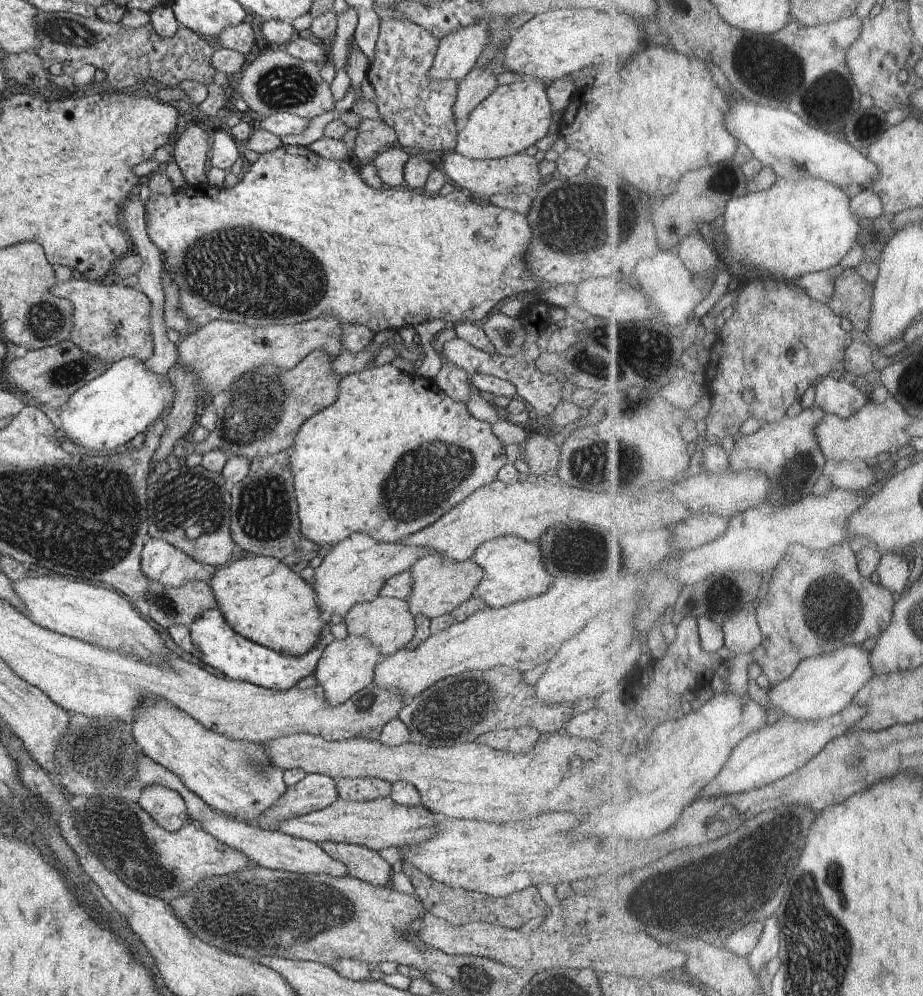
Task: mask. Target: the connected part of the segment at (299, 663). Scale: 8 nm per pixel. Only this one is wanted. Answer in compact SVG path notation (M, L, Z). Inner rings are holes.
M218 608L202 612L189 626L189 631L192 642L198 650L198 656L206 666L212 666L212 668L220 670L225 677L251 682L252 684L278 691L290 690L302 678L315 674L322 653L326 646L335 639L335 636L331 633L331 624L328 621L321 630L318 644L315 644L308 654L304 654L304 656L288 656L262 646L252 639L240 636L226 622L226 618Z

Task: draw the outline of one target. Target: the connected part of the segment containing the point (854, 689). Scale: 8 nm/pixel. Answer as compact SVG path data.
M850 644L836 652L811 656L786 682L769 690L771 703L780 714L794 718L815 721L832 718L856 703L858 694L878 674L873 656L874 652L869 652L863 644Z

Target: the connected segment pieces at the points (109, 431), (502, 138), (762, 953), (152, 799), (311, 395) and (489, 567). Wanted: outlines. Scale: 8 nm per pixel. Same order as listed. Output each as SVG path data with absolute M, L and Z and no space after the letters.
M124 357L115 363L112 363L106 372L103 372L98 378L90 381L90 384L82 386L72 394L68 400L68 406L60 414L60 424L58 438L70 440L72 444L84 446L90 450L112 450L122 444L126 444L140 433L146 433L149 428L158 420L166 417L174 408L174 396L176 396L176 386L172 384L173 372L156 376L146 368L145 362L138 358Z
M529 78L514 84L498 85L479 102L465 125L457 132L455 152L471 159L495 159L524 153L549 134L552 108L547 94L548 83Z
M772 916L768 920L768 928L766 928L758 948L749 956L756 972L764 973L763 968L766 968L776 956L780 956L780 952L782 952L782 930L780 928L782 928L780 920L776 916Z
M152 784L142 788L137 803L167 831L177 831L188 822L186 802L179 792L166 786Z
M318 348L290 370L262 366L240 376L230 388L212 396L212 408L218 415L218 422L208 438L201 443L180 440L172 454L184 458L194 452L205 455L220 450L228 459L240 456L251 461L290 449L302 424L338 400L341 377L332 370L334 359L335 356Z
M510 535L498 537L479 546L472 559L484 572L475 596L482 598L487 606L495 609L534 598L546 592L546 588L552 584L552 578L544 570L544 560L536 541L528 542L524 538Z

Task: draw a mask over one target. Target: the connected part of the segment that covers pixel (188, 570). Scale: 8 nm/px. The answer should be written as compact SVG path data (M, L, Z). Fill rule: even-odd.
M148 536L141 552L142 574L151 582L178 588L190 580L209 581L218 567L202 564L178 550L174 544Z

